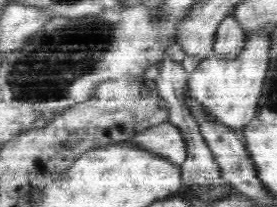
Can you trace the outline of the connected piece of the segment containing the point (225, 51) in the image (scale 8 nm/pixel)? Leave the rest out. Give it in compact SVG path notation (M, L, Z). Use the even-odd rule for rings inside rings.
M226 17L218 27L215 39L215 55L226 62L236 62L242 56L248 36L230 17Z

